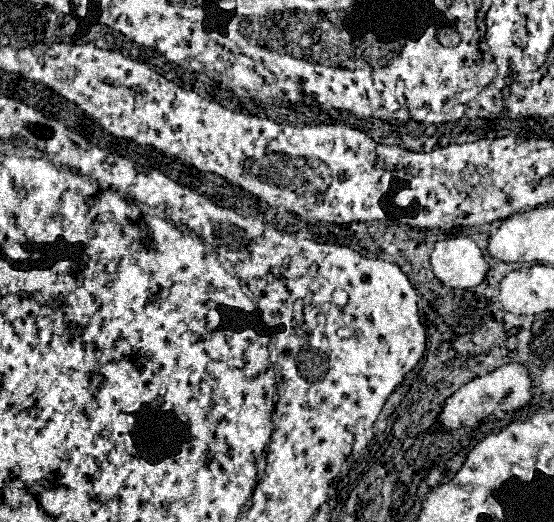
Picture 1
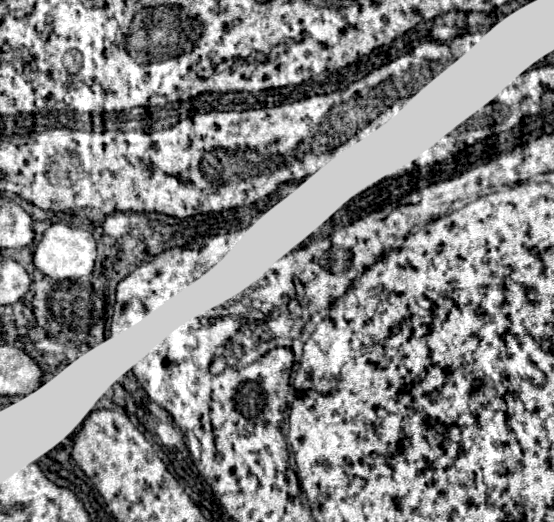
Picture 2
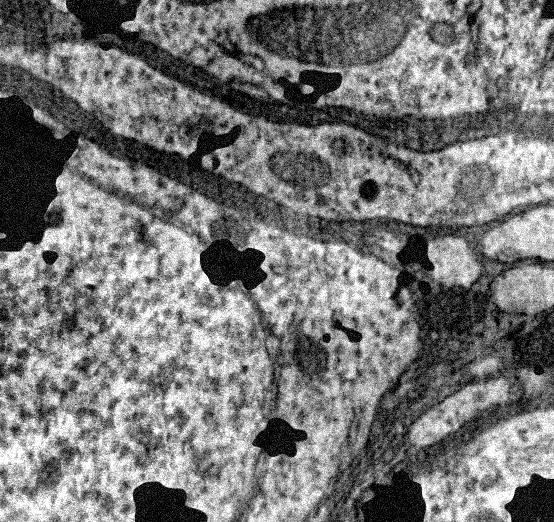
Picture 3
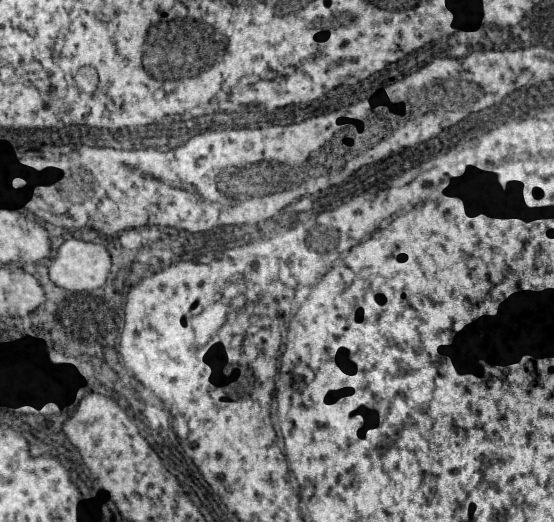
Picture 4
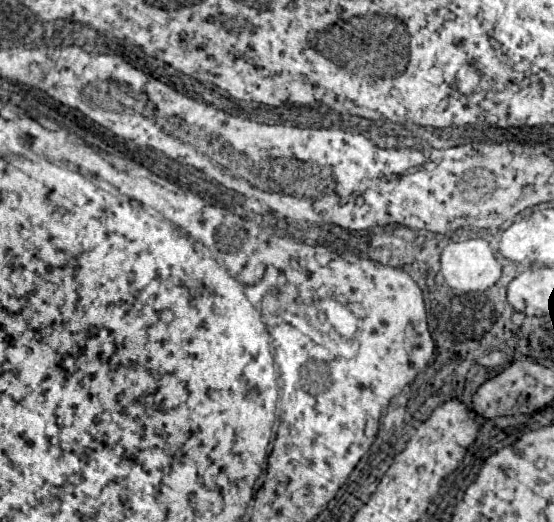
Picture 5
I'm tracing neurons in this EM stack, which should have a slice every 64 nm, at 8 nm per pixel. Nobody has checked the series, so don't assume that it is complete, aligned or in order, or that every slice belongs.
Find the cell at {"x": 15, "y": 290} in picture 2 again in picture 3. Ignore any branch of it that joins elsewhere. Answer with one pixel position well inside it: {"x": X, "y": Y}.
{"x": 525, "y": 290}

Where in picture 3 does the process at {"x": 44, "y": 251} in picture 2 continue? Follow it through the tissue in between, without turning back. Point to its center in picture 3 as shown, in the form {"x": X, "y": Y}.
{"x": 447, "y": 259}

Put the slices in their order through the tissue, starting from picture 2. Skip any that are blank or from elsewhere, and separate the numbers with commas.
2, 4, 5, 1, 3

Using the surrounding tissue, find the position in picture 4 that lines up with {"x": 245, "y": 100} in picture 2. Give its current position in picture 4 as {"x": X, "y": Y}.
{"x": 259, "y": 119}

